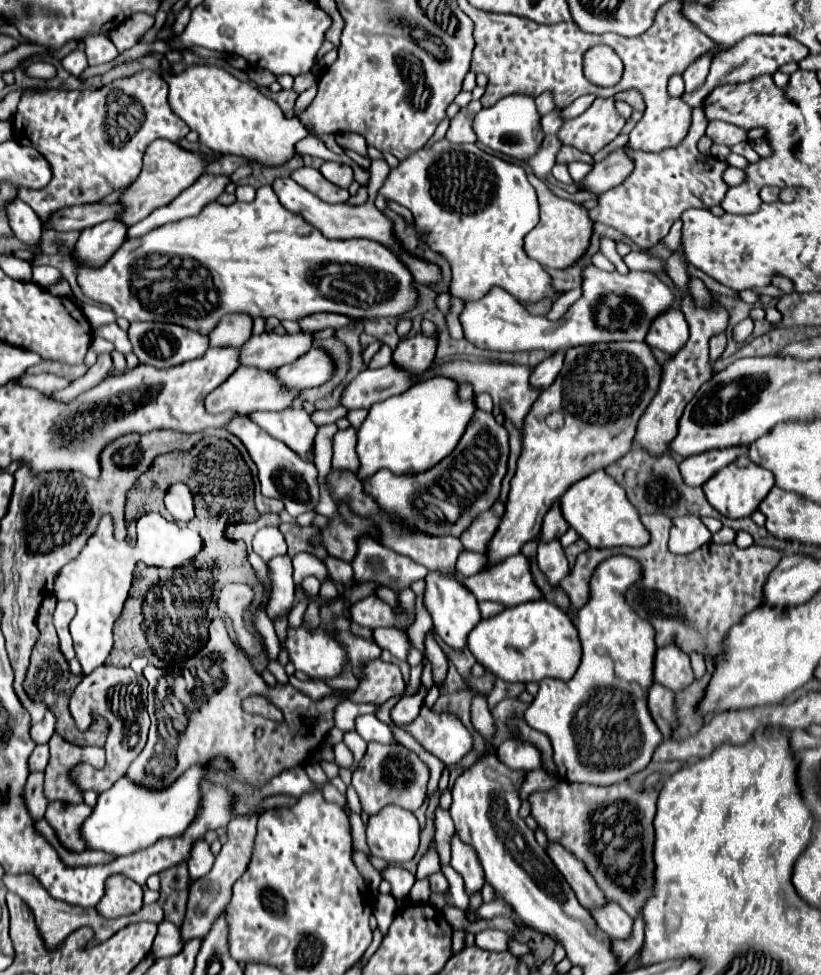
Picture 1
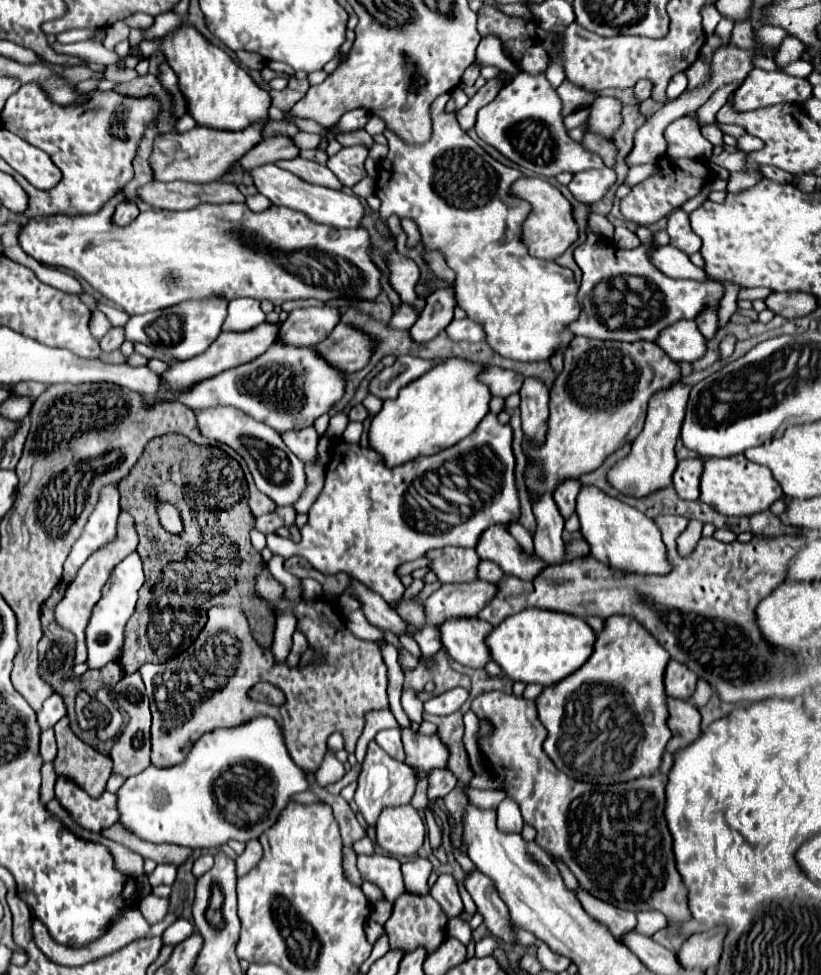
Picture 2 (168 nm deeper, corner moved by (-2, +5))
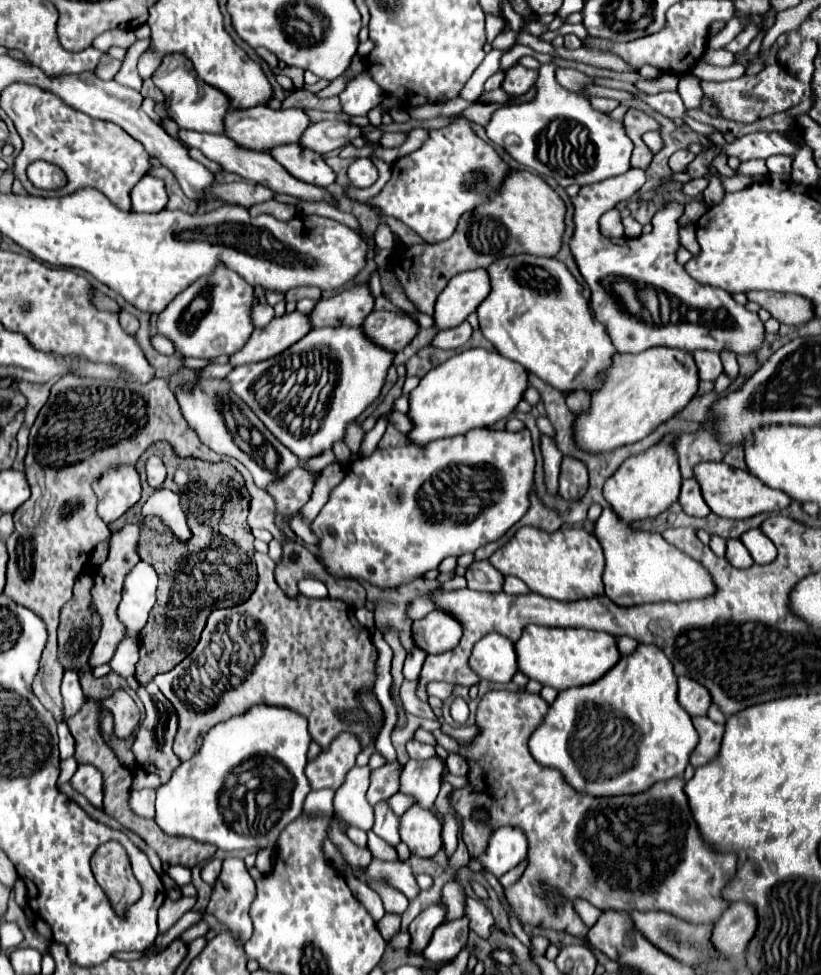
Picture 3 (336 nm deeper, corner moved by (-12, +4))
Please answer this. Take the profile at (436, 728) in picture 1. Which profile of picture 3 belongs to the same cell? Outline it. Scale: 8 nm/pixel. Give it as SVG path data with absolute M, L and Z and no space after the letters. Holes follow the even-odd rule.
M434 758L424 762L410 760L400 776L400 792L412 796L414 804L418 804L420 808L432 810L440 788L442 768L444 760L434 760Z

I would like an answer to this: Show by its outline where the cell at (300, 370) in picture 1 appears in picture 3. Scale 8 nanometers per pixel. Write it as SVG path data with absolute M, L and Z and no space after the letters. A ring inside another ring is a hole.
M372 312L362 324L366 336L390 352L400 352L418 332L418 322L408 312Z

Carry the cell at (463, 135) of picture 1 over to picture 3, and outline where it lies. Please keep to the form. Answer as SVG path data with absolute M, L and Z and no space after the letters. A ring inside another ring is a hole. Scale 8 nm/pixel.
M516 64L506 72L502 88L512 96L522 96L536 84L536 76L538 70L528 70L522 64Z

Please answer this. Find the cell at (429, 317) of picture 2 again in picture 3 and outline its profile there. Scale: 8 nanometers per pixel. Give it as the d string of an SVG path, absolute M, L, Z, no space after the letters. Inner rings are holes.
M482 268L468 270L456 274L444 292L438 296L436 302L436 326L440 330L444 328L456 328L462 324L468 314L476 312L478 304L488 296L490 282L488 272Z

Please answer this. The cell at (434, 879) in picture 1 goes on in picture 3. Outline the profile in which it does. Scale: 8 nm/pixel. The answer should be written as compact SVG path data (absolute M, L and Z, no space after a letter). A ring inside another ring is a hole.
M468 898L464 914L470 918L470 930L476 932L480 938L488 940L492 934L492 926L494 926L494 918L490 910L484 904L476 902L474 898Z

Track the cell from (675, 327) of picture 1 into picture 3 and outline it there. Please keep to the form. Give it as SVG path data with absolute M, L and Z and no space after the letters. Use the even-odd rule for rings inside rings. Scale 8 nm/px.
M696 350L692 352L694 354L694 360L698 364L698 370L700 370L700 380L710 380L714 382L722 372L724 372L724 366L720 362L720 356L716 352L708 352L708 350Z

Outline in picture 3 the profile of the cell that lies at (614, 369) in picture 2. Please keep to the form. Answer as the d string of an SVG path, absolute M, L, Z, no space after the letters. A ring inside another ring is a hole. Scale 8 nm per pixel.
M648 348L640 354L616 354L602 390L592 394L592 408L574 422L576 444L586 452L608 452L638 442L674 418L698 392L698 368L690 352Z

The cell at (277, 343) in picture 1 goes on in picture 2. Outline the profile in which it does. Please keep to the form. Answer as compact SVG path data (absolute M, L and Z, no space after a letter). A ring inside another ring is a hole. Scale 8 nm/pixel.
M306 307L306 309L294 309L288 319L284 323L280 323L278 329L278 337L276 343L288 343L292 347L312 347L316 343L320 343L322 339L326 339L330 335L330 331L338 325L340 321L340 313L334 307Z

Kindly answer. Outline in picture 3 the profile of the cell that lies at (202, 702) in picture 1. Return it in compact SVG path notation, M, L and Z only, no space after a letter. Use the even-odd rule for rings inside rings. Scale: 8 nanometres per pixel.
M260 552L254 554L254 560L258 566L256 590L252 592L252 596L246 602L236 606L238 608L236 612L240 614L244 624L252 624L252 626L246 626L248 628L246 632L254 634L248 638L248 640L252 640L250 654L244 658L238 658L234 666L228 666L234 670L218 672L218 664L206 664L204 650L208 648L208 642L204 642L204 644L198 642L198 646L190 652L190 656L178 668L172 668L170 672L158 674L154 678L156 686L176 706L176 712L180 716L180 728L174 738L176 756L180 760L192 758L198 752L198 748L202 744L202 736L204 736L204 732L208 732L208 728L212 728L214 724L218 724L222 720L228 720L232 716L246 712L254 704L284 706L284 708L296 710L298 714L304 714L308 718L310 736L312 736L312 740L316 740L320 744L320 748L328 748L330 740L344 730L354 732L356 736L360 736L362 746L368 746L370 744L370 728L372 728L370 720L362 722L362 724L346 724L338 718L340 712L348 712L350 708L360 708L356 694L360 690L374 686L378 652L370 640L368 630L356 620L354 608L342 600L332 600L332 598L314 600L314 598L304 598L302 594L298 598L288 598L274 580L274 560L268 554L260 554Z

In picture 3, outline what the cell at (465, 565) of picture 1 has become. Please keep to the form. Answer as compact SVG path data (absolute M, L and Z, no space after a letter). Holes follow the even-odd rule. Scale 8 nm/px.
M506 576L504 592L508 592L510 596L520 596L520 594L528 594L530 590L528 590L528 586L526 586L522 580L518 580L518 578L514 578L514 576Z

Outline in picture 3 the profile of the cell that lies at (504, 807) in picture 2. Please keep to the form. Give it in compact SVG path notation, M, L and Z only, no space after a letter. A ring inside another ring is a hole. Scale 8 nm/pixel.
M500 828L492 836L486 852L478 860L492 872L496 878L516 868L526 858L526 836L518 828Z

